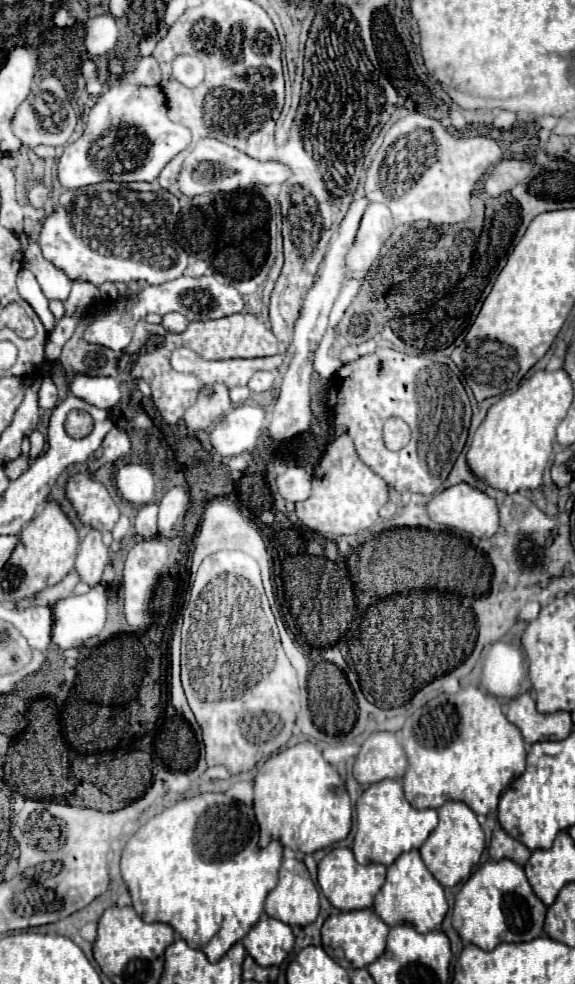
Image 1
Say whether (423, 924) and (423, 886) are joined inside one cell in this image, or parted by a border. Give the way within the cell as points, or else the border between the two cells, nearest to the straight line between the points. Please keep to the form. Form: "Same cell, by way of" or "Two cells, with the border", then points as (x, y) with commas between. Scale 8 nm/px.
Same cell, by way of (418, 907)

